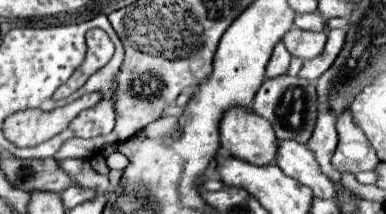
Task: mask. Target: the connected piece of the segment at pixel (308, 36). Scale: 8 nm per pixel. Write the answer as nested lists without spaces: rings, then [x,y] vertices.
[[[290,29],[284,35],[284,45],[292,57],[300,59],[312,59],[318,57],[326,45],[326,33],[324,31],[302,31],[302,29]]]

